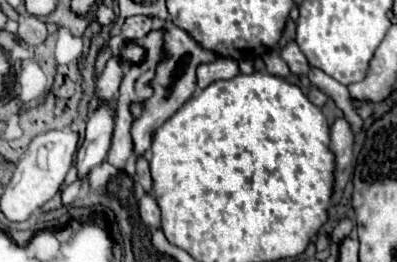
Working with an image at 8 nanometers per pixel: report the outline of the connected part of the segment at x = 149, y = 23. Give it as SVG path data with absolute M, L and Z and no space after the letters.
M131 16L125 20L123 24L123 34L125 34L125 40L139 40L143 38L151 28L153 28L153 20L151 16Z

